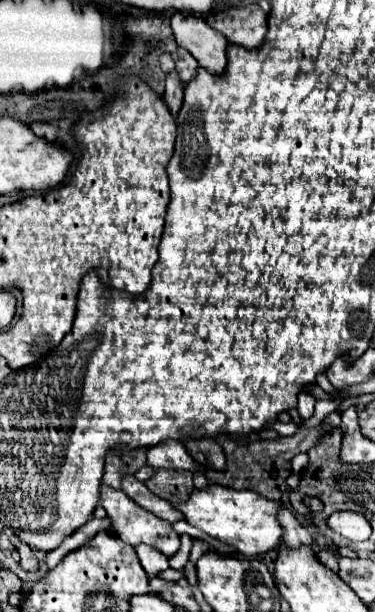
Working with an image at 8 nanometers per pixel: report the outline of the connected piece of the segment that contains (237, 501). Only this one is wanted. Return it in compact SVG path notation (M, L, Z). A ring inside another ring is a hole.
M210 483L202 491L194 489L188 501L176 505L176 509L184 513L190 525L206 531L210 537L222 543L236 547L244 557L264 555L282 543L284 529L278 521L280 507L282 507L282 501L266 499L258 495L256 491L236 491L216 483Z

